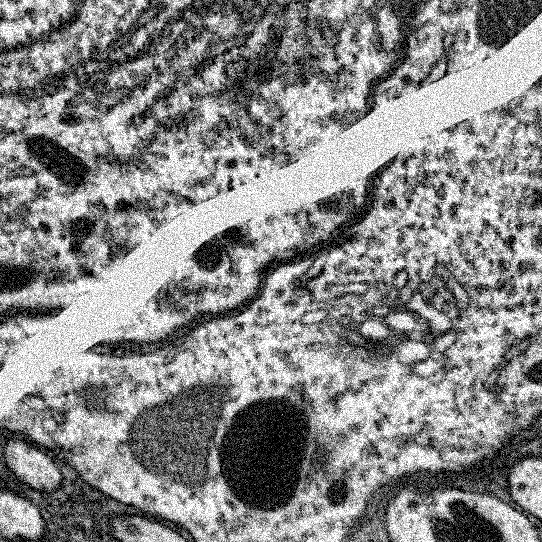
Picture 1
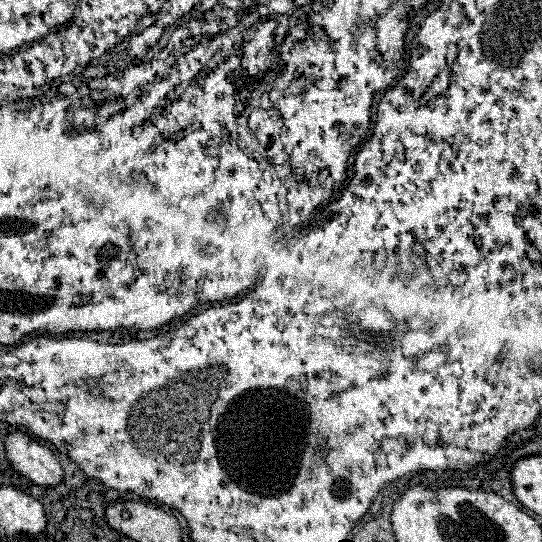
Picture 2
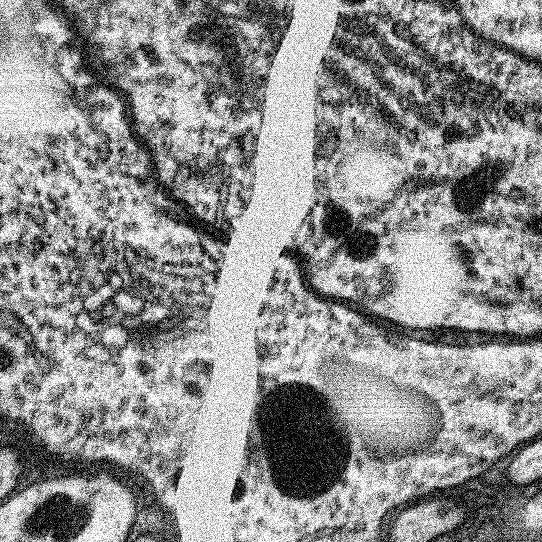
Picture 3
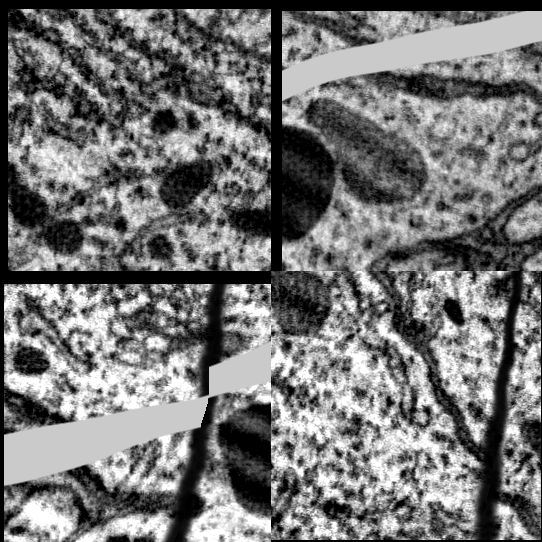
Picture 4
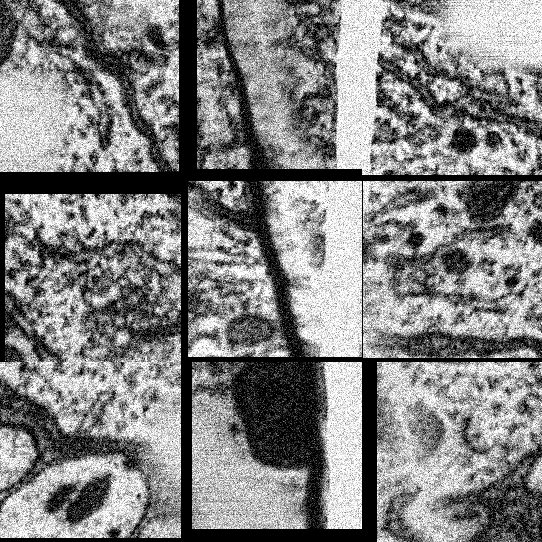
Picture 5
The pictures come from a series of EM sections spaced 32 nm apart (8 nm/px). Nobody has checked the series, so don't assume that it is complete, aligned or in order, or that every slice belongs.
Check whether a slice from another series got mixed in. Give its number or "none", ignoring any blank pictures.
none

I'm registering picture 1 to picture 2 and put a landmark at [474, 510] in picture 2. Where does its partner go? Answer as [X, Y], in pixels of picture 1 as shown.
[467, 510]

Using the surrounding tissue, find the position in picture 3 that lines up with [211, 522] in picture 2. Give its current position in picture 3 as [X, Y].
[356, 522]

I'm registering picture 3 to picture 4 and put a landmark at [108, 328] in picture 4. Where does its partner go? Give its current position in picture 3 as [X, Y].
[73, 321]

